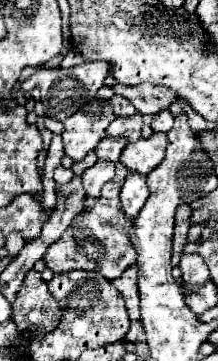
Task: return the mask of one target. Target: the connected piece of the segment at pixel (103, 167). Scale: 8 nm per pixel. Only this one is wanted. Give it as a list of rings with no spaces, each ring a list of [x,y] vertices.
[[[98,159],[82,175],[82,183],[84,183],[86,195],[92,197],[92,199],[98,199],[102,185],[108,183],[108,181],[112,181],[112,177],[114,177],[114,163],[104,161],[104,159]]]

